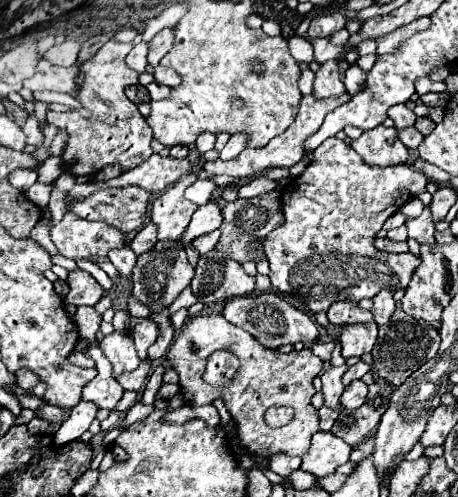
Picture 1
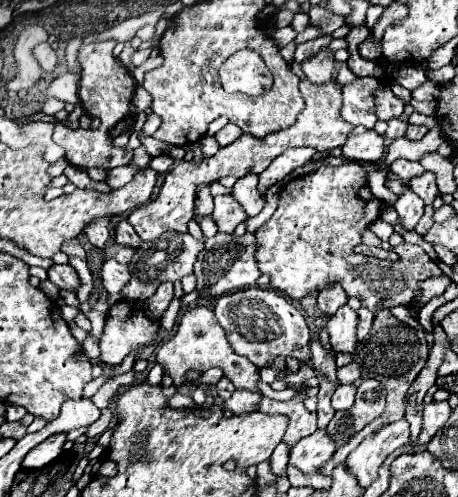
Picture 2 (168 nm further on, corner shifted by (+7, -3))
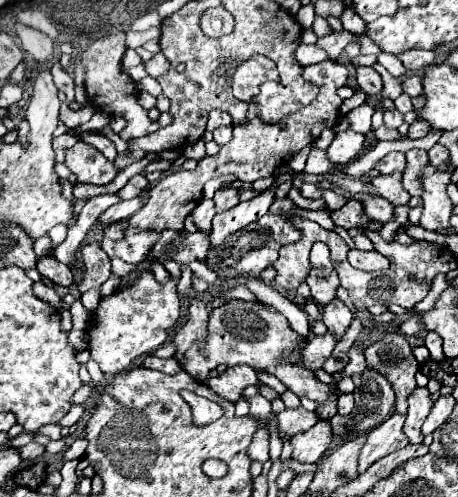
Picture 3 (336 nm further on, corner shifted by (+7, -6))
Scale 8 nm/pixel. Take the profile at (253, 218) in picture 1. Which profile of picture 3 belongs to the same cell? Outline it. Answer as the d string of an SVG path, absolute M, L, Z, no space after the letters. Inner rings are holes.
M224 188L224 190L218 190L214 194L214 204L216 204L216 212L224 212L232 206L236 206L240 200L238 200L238 188Z

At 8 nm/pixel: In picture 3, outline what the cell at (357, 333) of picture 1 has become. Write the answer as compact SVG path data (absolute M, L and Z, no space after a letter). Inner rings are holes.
M334 298L330 304L326 304L326 306L322 308L322 312L324 312L324 314L322 314L324 324L326 324L328 330L336 336L336 340L340 340L340 338L346 334L350 322L352 322L352 312L350 312L348 306L346 306L342 300L338 300L338 298Z

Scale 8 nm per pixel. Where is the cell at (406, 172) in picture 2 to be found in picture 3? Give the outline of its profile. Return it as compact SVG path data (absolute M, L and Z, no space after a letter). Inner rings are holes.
M390 152L378 162L376 170L380 170L380 174L392 174L392 172L404 172L404 166L406 166L404 154L402 152Z

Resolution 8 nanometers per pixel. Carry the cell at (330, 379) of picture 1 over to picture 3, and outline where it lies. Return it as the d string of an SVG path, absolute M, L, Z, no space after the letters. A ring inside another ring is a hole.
M328 332L328 334L324 334L324 336L314 336L314 338L310 338L308 344L306 344L306 348L304 348L306 364L310 364L310 368L314 368L314 370L322 368L322 362L328 360L328 356L330 356L332 350L334 350L334 344L336 344L336 340L334 340L332 332Z

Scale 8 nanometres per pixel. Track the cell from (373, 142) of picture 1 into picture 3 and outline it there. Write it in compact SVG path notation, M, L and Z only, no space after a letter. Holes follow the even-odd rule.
M344 130L344 132L336 132L334 142L330 144L330 148L326 150L330 162L338 164L338 166L346 166L354 160L358 160L364 150L366 150L366 136L364 134L356 134L354 130Z

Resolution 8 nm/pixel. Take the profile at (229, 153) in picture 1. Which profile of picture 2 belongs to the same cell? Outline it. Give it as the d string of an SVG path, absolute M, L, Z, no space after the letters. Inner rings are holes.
M228 123L224 129L220 129L220 131L216 133L216 141L218 141L220 147L226 147L228 143L236 141L236 139L240 137L240 133L242 133L242 131L240 131L234 123Z

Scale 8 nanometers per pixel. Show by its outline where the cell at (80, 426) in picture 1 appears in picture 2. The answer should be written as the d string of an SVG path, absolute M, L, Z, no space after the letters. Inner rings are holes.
M66 433L48 437L46 441L38 443L34 449L28 451L28 455L22 459L22 469L40 469L46 467L48 463L52 463L60 453L62 453L62 445L66 443Z

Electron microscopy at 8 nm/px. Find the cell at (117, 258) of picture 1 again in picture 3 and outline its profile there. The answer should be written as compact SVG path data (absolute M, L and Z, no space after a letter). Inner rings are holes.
M144 232L144 234L136 234L136 236L126 236L124 240L102 238L100 244L102 244L102 250L110 258L122 258L124 262L138 264L146 258L146 254L152 248L152 244L156 242L156 238L158 238L158 234Z

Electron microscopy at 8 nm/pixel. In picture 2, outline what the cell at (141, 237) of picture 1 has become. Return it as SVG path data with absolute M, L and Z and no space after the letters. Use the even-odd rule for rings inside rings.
M122 219L122 221L116 223L114 241L120 243L120 245L132 245L132 247L138 247L142 243L140 237L136 235L136 231L132 231L132 225L126 219Z

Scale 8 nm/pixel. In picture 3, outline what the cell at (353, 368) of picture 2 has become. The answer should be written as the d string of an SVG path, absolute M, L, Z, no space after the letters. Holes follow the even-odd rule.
M354 346L350 350L350 362L342 370L342 378L352 378L354 374L362 374L362 370L366 370L366 358L362 354L362 348L360 346Z

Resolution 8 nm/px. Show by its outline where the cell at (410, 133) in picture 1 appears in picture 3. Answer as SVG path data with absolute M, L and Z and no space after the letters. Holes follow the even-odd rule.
M398 110L384 112L384 126L386 126L386 128L396 130L396 128L400 128L400 126L402 126L402 122L404 122L404 116L402 116Z

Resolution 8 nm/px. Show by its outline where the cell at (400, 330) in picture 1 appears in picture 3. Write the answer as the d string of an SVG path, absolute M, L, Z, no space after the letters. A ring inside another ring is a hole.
M386 332L382 338L374 340L364 348L368 368L384 374L396 392L396 410L406 414L406 398L416 388L414 374L418 372L418 362L412 354L412 346L402 332Z

